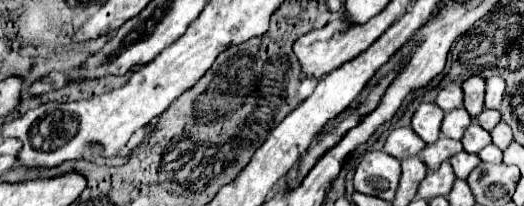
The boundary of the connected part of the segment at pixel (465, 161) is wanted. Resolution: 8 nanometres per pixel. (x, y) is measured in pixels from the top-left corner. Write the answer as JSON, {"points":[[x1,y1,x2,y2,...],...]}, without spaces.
{"points":[[460,152,450,158,450,164,454,168,456,178,462,178,462,180,468,178,468,174,472,172,472,168,478,166,478,162,480,162,480,158,476,154,468,154,468,152]]}

